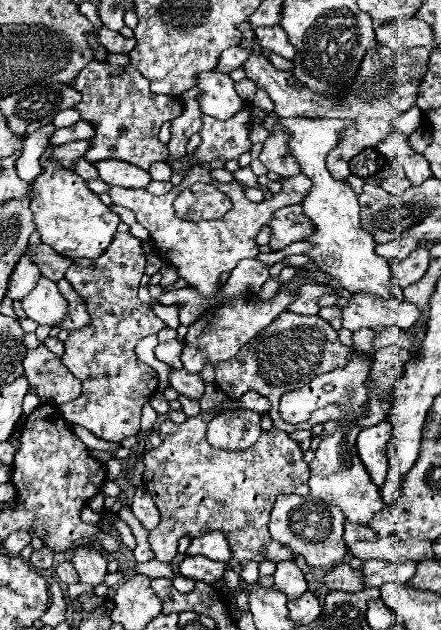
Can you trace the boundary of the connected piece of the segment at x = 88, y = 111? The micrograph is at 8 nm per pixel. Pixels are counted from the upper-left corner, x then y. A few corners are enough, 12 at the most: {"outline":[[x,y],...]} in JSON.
{"outline":[[92,61],[72,81],[96,127],[88,163],[148,169],[182,107],[130,63]]}

